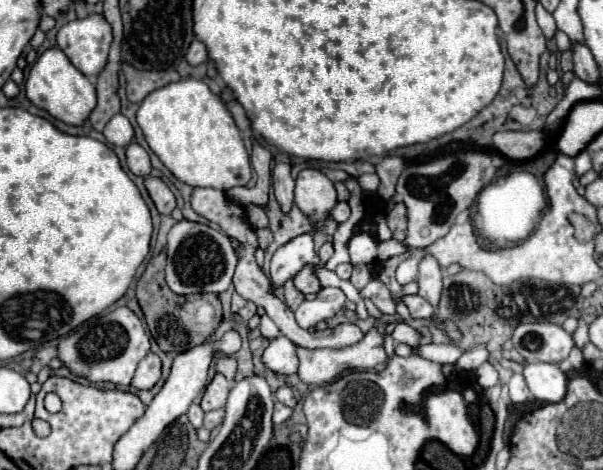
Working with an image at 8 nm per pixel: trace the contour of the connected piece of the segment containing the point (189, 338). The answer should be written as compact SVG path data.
M162 250L158 256L150 258L144 274L140 276L138 284L136 284L136 298L138 304L144 312L146 324L150 328L150 334L156 338L158 346L164 352L178 352L178 350L188 350L190 346L202 344L210 338L210 330L204 326L190 326L190 324L180 324L180 308L184 304L184 296L174 294L166 282L164 282L164 266L166 266L166 250Z

